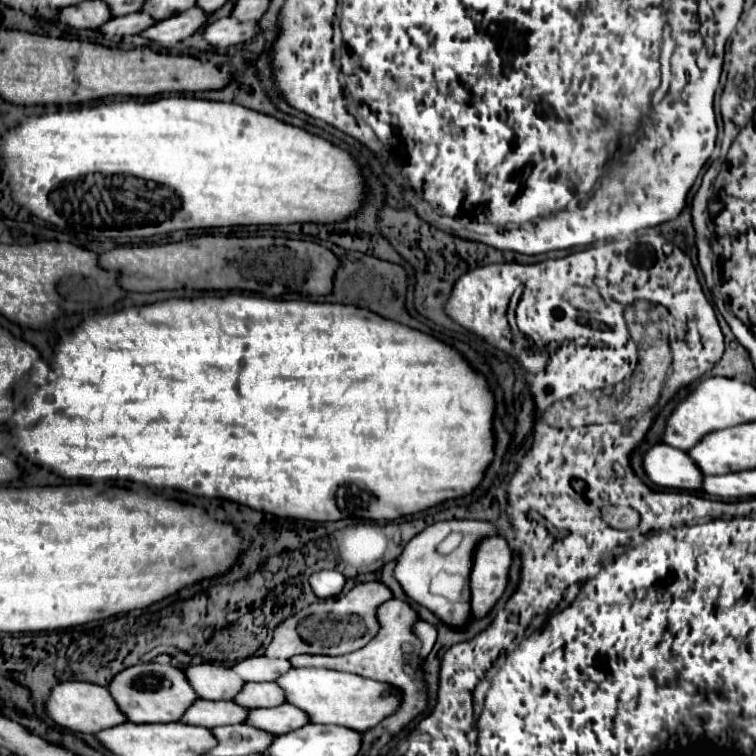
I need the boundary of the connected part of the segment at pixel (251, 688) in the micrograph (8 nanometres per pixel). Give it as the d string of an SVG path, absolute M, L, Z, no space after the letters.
M247 683L243 691L235 697L235 703L257 709L257 707L277 707L285 703L285 691L277 683Z

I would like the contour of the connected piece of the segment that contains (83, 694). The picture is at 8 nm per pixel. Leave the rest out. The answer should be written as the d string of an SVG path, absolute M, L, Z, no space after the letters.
M81 681L59 683L47 699L47 713L57 725L67 727L77 733L97 733L101 729L109 729L109 727L115 727L127 721L125 715L121 715L117 703L113 703L113 697L109 695L107 687L81 683Z

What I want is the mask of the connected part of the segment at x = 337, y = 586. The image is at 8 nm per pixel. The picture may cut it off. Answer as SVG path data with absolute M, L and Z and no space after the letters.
M319 571L311 575L309 583L319 599L329 599L329 597L337 597L343 591L345 577L339 571Z

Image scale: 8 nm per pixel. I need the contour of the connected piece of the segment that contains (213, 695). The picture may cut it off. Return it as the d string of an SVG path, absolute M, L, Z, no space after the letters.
M191 665L185 669L185 673L191 687L201 699L233 699L245 685L243 679L237 679L237 675L233 675L231 665Z

